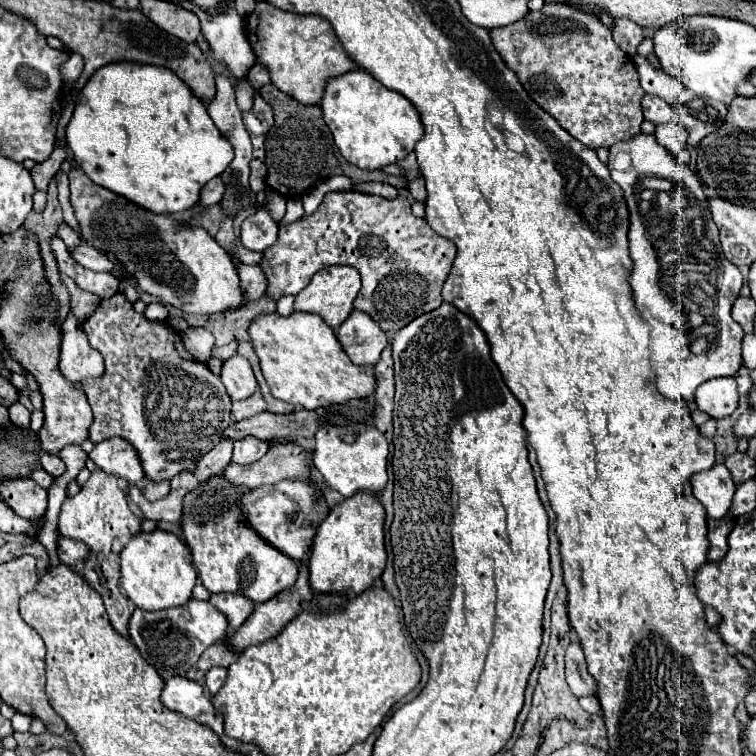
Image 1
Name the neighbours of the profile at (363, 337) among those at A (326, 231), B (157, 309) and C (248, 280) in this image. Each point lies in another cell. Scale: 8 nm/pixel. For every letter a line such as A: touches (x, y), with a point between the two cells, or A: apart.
A: touches (374, 321)
B: apart
C: apart

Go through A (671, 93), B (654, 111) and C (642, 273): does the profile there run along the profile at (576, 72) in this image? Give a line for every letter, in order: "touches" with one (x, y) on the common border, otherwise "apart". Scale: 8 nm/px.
A: touches (638, 75)
B: touches (641, 106)
C: touches (624, 139)

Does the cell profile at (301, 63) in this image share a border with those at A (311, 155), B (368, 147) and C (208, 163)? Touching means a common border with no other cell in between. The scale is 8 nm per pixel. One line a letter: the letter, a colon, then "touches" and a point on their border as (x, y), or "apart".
A: touches (291, 96)
B: touches (330, 78)
C: apart

